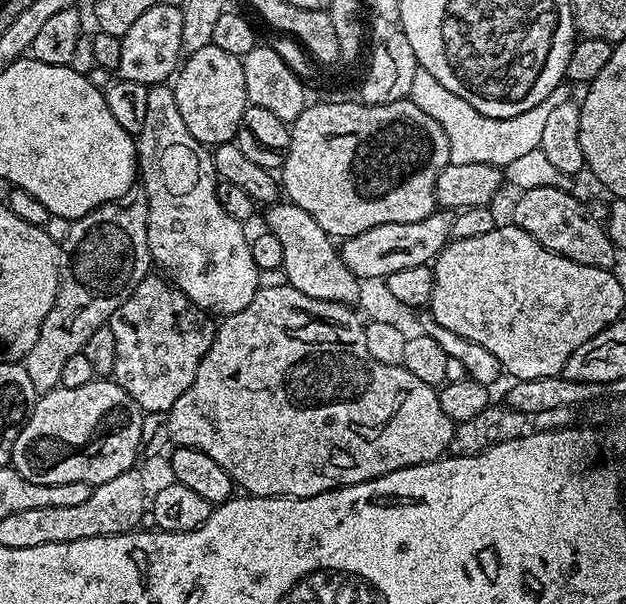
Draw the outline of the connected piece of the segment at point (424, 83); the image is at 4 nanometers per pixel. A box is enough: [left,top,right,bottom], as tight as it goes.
[410,69,570,167]

